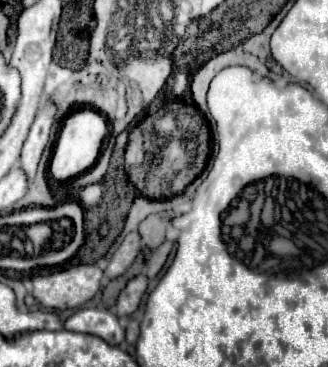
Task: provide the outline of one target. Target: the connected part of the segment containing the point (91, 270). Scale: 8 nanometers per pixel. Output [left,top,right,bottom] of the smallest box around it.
[34,264,104,310]

